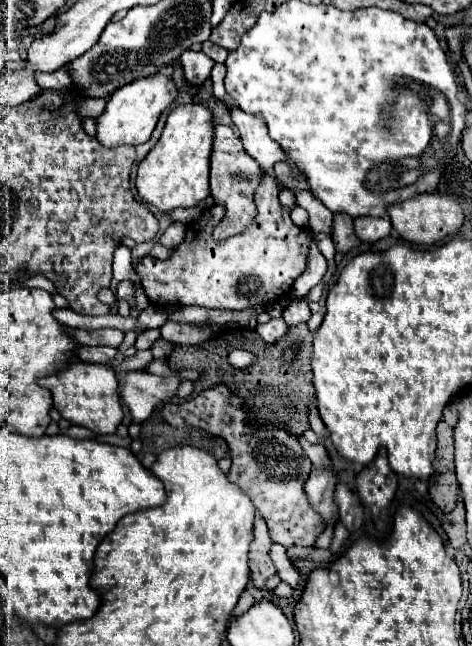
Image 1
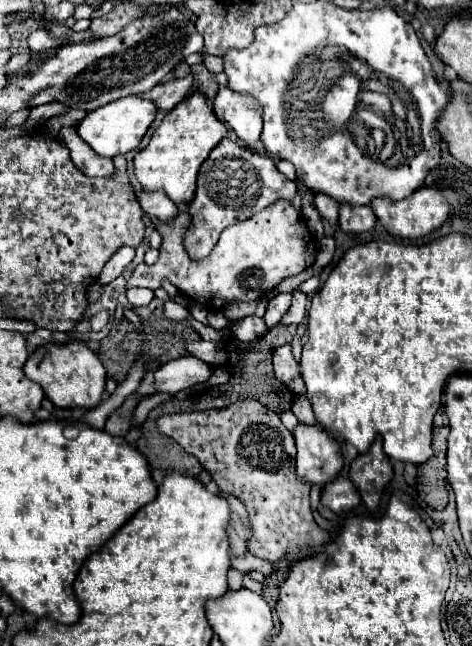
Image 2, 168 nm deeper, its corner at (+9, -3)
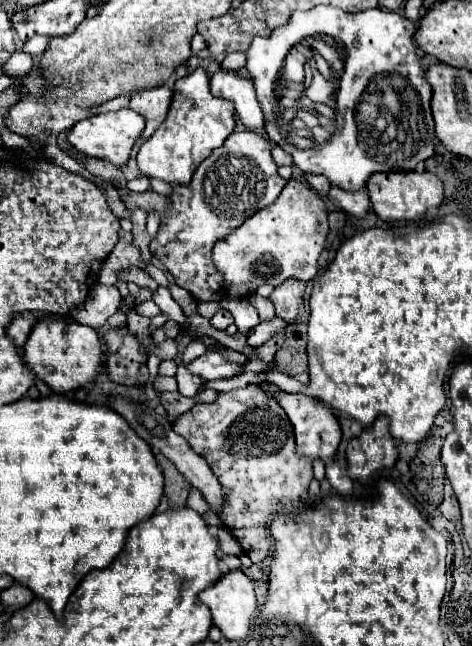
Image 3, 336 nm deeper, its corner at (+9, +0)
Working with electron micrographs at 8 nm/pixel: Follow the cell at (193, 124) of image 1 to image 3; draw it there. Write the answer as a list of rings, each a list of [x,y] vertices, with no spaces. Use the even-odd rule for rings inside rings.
[[[196,68],[192,74],[176,80],[174,84],[176,102],[170,106],[166,120],[158,130],[140,146],[136,162],[140,174],[146,178],[158,178],[170,184],[190,184],[194,170],[204,162],[212,150],[220,148],[234,130],[234,108],[228,100],[214,98],[208,86],[208,74]]]

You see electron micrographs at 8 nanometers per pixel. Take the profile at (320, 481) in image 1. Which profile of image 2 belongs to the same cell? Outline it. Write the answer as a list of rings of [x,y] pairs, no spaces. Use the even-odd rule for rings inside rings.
[[[298,423],[296,439],[296,475],[306,477],[312,485],[324,487],[342,469],[342,453],[338,441],[318,425]]]

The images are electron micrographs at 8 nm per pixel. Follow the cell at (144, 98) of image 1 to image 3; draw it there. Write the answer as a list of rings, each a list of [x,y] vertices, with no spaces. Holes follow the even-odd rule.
[[[122,108],[118,112],[96,114],[96,116],[90,116],[86,120],[76,122],[70,128],[68,140],[70,140],[72,148],[78,150],[80,154],[104,158],[104,160],[108,160],[108,162],[112,162],[112,164],[116,164],[116,166],[122,168],[126,164],[128,156],[130,156],[130,150],[132,150],[134,142],[142,136],[144,124],[146,124],[146,118],[142,118],[142,114],[134,112],[132,108]]]

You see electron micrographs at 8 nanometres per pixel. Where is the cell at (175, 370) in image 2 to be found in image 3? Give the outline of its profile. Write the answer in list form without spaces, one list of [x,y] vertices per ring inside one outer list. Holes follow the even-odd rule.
[[[206,350],[204,356],[188,362],[186,368],[190,374],[194,374],[206,382],[218,380],[218,378],[232,378],[234,374],[242,372],[242,366],[226,362],[224,356],[220,352],[214,352],[214,350]]]

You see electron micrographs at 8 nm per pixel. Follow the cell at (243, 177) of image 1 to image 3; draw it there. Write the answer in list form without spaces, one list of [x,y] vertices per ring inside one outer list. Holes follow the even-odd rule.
[[[250,130],[234,132],[226,144],[216,148],[194,172],[188,186],[172,186],[170,210],[150,250],[158,254],[176,284],[188,290],[196,300],[220,300],[222,276],[212,266],[212,246],[236,230],[244,220],[254,216],[260,208],[272,204],[286,180],[280,178],[278,166],[270,154],[270,142]]]

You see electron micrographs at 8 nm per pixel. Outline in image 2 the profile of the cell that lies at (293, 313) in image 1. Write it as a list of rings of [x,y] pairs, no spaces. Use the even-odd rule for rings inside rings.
[[[278,293],[274,299],[268,301],[268,307],[266,307],[266,315],[264,315],[264,321],[268,327],[276,327],[282,319],[282,315],[290,309],[290,303],[292,303],[292,293]]]

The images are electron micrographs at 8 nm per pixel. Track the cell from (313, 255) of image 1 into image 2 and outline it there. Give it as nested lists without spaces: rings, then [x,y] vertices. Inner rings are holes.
[[[294,291],[292,293],[294,295],[294,299],[292,299],[292,307],[288,309],[288,313],[282,317],[282,325],[292,325],[292,323],[300,323],[302,319],[304,319],[304,315],[306,315],[306,295],[302,293],[302,291]]]

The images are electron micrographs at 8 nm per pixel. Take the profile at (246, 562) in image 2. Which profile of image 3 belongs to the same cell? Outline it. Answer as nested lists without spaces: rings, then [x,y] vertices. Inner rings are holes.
[[[224,526],[214,528],[212,532],[214,532],[214,536],[218,538],[220,550],[222,550],[224,554],[230,554],[230,556],[240,556],[240,554],[242,554],[242,546],[238,544],[238,540],[234,540],[234,536],[232,536]]]

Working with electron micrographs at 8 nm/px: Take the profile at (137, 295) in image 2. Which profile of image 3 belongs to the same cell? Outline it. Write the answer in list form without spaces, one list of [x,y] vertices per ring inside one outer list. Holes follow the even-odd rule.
[[[146,300],[146,302],[138,302],[136,304],[136,308],[134,308],[138,314],[142,314],[142,316],[146,316],[146,318],[156,318],[156,316],[160,316],[162,312],[160,312],[160,308],[154,304],[154,300]]]

